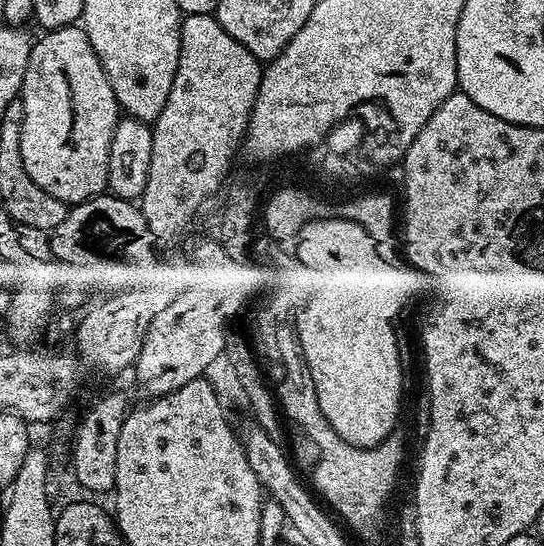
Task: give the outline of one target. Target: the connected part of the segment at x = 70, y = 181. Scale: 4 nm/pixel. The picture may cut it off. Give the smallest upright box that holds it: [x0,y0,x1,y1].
[20,25,120,203]

